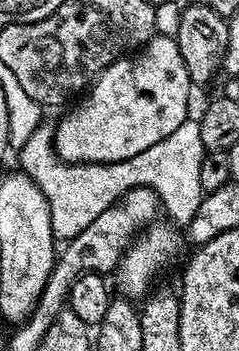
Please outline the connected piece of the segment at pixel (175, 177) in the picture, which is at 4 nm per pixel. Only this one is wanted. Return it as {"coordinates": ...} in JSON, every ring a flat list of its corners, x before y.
{"coordinates":[[188,119,172,131,160,143,148,147,148,151,140,151,140,155,132,155,132,159,124,159,116,163,88,163,73,165,62,161,54,150,54,125,42,123,31,138,17,150,16,157,21,172,27,173,36,183,48,201,50,222,55,238,59,242,71,241,100,211,108,211,130,189,147,185,149,189,158,191,158,199,164,213,182,227,188,227,196,217,200,203,205,197,200,182,200,170,205,149,200,138,199,123,196,119]]}

